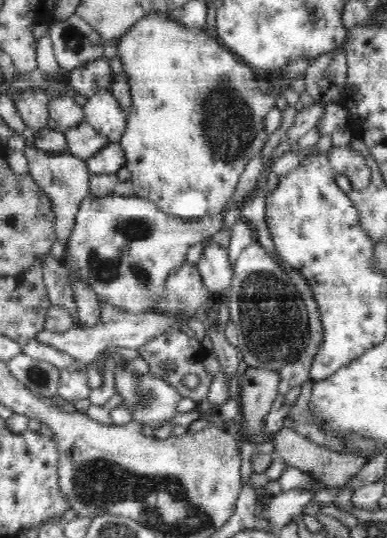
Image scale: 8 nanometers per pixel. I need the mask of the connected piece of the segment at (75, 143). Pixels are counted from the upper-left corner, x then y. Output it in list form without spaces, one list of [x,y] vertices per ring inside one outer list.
[[[84,120],[71,128],[66,128],[64,135],[68,146],[67,152],[85,162],[91,156],[99,154],[99,150],[103,150],[105,145],[111,144],[107,136],[97,132],[95,128]]]

